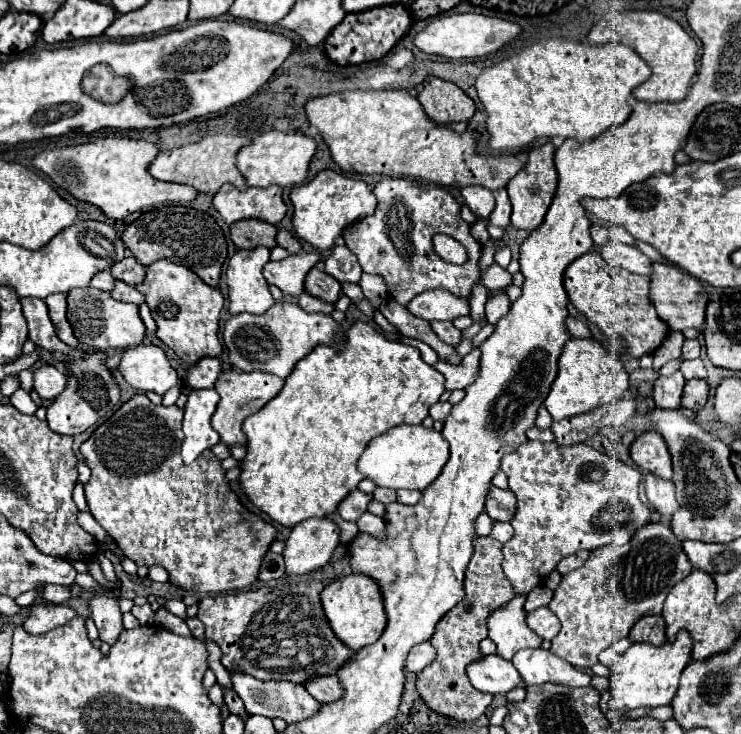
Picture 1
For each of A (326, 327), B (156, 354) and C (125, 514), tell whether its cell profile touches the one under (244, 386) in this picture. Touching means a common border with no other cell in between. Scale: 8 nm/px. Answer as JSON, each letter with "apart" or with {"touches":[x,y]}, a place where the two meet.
{"A":{"touches":[258,370]},"B":"apart","C":{"touches":[215,455]}}

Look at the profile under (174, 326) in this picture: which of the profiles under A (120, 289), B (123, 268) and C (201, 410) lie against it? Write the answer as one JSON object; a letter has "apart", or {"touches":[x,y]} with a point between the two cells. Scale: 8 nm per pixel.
{"A":{"touches":[141,292]},"B":{"touches":[144,277]},"C":"apart"}

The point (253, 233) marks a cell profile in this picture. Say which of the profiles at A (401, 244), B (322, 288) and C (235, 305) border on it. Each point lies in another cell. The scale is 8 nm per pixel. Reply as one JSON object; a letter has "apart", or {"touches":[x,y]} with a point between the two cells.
{"A":"apart","B":"apart","C":{"touches":[256,247]}}

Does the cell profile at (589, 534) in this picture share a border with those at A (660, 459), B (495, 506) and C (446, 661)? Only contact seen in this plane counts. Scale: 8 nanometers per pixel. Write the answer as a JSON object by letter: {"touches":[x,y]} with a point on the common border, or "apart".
{"A":{"touches":[638,468]},"B":{"touches":[515,502]},"C":{"touches":[504,572]}}

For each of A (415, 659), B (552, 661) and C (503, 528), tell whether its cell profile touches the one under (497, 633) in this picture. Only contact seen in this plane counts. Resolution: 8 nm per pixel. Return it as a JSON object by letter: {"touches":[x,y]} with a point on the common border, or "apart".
{"A":"apart","B":{"touches":[524,648]},"C":"apart"}

